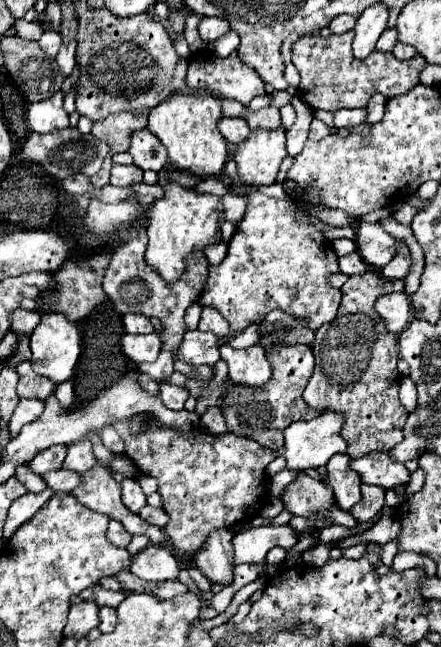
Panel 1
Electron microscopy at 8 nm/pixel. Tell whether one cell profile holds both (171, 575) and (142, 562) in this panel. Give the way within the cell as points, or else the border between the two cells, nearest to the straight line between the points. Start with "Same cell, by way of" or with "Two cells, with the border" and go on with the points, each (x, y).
Same cell, by way of (144, 566)

